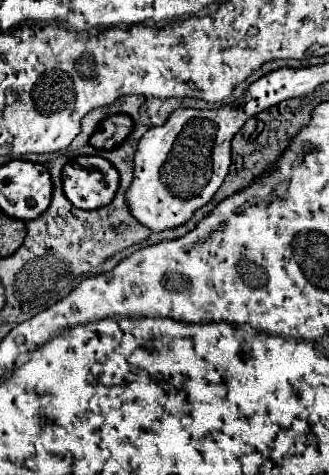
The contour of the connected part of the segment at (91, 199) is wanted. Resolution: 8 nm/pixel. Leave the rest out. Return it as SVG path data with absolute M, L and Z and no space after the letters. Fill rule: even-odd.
M77 157L63 167L65 197L79 209L99 209L115 199L119 189L117 169L103 157ZM87 167L93 167L89 173Z

